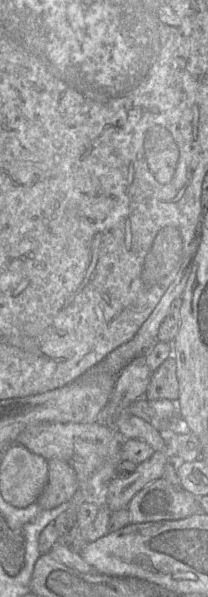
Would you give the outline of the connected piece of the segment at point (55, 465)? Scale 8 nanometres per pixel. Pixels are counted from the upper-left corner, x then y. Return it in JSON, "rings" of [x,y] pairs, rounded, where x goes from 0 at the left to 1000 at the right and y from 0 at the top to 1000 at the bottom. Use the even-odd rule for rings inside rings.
{"rings":[[[288,769],[231,772],[226,809],[173,838],[216,854],[341,839],[380,817],[380,806],[341,779]]]}

